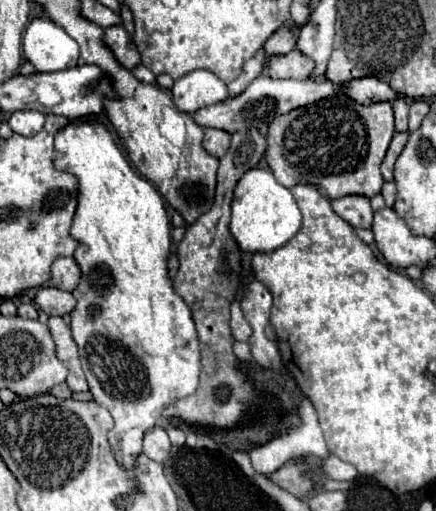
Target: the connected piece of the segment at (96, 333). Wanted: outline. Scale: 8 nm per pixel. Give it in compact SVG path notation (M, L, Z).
M94 120L68 124L56 134L54 146L60 152L54 162L56 168L80 180L78 210L70 230L72 238L80 242L74 258L82 268L82 280L72 292L78 300L72 312L72 336L78 344L82 370L94 400L114 418L114 428L108 434L112 450L122 466L134 466L134 458L142 452L144 434L156 426L166 406L184 396L192 396L200 384L196 326L188 304L176 294L168 274L170 222L158 190L130 168L110 132Z

